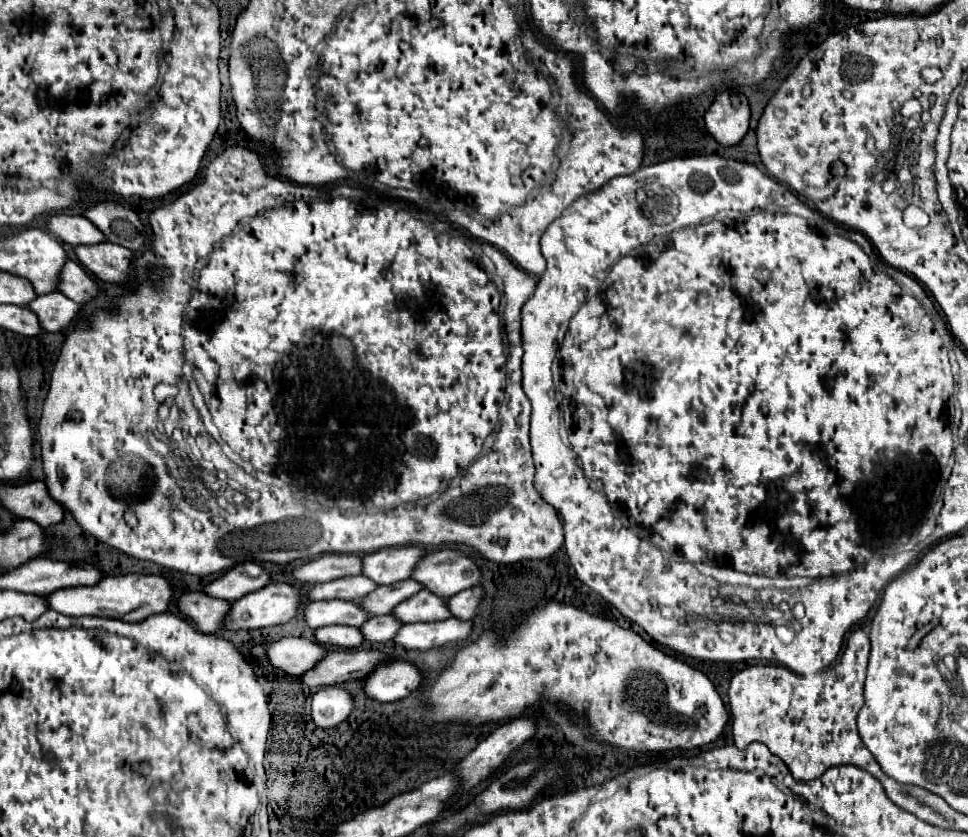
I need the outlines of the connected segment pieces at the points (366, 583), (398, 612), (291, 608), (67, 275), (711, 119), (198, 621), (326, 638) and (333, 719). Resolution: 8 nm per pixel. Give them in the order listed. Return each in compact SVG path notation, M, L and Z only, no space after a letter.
M345 576L339 580L331 580L325 584L313 584L307 592L307 600L359 600L361 596L373 592L377 588L371 580L365 580L365 576Z
M419 590L409 600L403 600L393 608L393 618L401 620L401 624L413 624L413 622L437 622L449 618L449 612L445 612L445 600L439 596L433 596L431 592Z
M267 584L235 600L221 622L225 630L259 630L289 622L301 604L299 588L291 584Z
M67 260L63 264L57 278L57 290L79 304L85 304L97 296L95 280L75 260Z
M719 92L717 100L711 104L711 108L705 112L705 128L713 136L713 140L721 146L737 146L743 136L749 130L749 104L745 96L735 94L735 92Z
M185 592L177 598L175 604L179 608L179 614L193 620L199 632L215 634L219 630L217 620L225 616L225 608L229 608L231 602L209 598L203 592Z
M345 626L317 628L313 632L313 638L321 646L335 646L335 648L357 648L365 642L361 638L359 628L345 628Z
M325 686L311 698L311 718L319 728L335 728L353 710L353 698L345 688Z

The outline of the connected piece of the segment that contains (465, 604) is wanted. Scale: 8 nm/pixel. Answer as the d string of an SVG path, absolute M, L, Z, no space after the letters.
M473 586L473 588L467 588L451 598L447 598L447 608L449 612L459 618L459 620L471 620L477 612L477 606L481 602L481 596L483 596L483 590L479 586Z

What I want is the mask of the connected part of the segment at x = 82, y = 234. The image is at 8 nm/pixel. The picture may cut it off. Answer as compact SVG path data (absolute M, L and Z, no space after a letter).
M51 214L47 220L47 230L61 242L67 242L71 246L77 244L95 244L105 242L105 236L101 236L101 230L95 228L87 218L73 216L73 214Z

